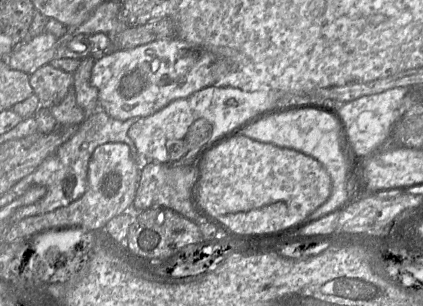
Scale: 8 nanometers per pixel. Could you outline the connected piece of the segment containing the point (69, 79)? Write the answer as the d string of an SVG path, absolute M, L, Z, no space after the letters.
M46 64L29 75L33 93L37 95L41 108L59 104L73 85L73 73L68 73Z

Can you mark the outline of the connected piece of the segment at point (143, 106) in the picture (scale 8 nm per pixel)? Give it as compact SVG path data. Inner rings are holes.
M174 37L154 40L130 49L114 50L95 60L91 70L91 83L98 91L99 107L120 121L147 117L174 100L186 98L214 85L228 71L228 64L216 60L210 53L195 57L192 52L199 50ZM183 53L188 54L188 57L195 57L197 62L194 65L183 65Z

